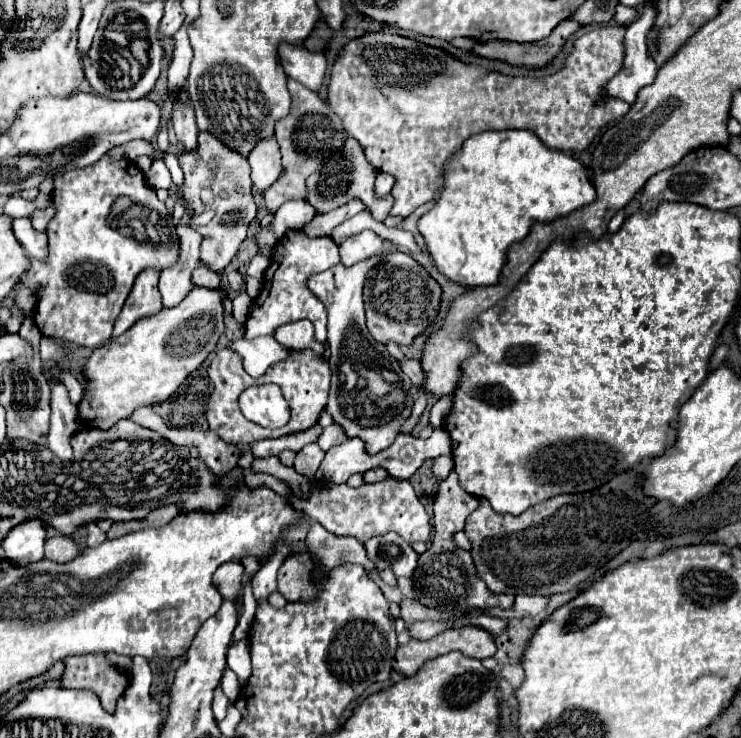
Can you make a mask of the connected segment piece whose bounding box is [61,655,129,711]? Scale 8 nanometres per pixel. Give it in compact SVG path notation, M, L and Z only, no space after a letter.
M81 655L65 661L65 673L61 677L63 687L91 689L99 695L103 709L113 711L115 701L127 687L127 675L111 667L105 655Z

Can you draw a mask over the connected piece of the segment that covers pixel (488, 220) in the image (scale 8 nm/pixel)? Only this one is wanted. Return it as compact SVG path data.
M489 131L489 133L479 133L479 135L469 137L463 143L463 149L455 157L451 157L451 161L445 165L445 185L443 185L443 189L439 193L439 199L437 199L435 207L419 219L419 231L425 237L425 243L427 243L427 249L431 253L433 263L437 265L437 269L449 281L455 281L455 283L465 285L465 287L485 287L485 285L499 283L501 271L503 271L503 267L507 263L507 251L509 251L509 247L513 247L515 243L521 243L529 235L529 231L531 231L531 227L535 223L551 223L557 217L567 217L573 211L577 211L577 209L581 209L581 207L585 207L587 203L593 203L593 201L595 201L595 185L591 183L591 179L589 179L587 169L583 167L583 163L579 163L577 159L573 159L567 153L551 151L551 149L543 147L543 143L531 131L499 131L499 133Z

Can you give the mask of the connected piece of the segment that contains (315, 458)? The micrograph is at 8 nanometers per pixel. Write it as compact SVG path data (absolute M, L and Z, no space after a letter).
M311 443L311 445L305 445L297 457L295 457L295 463L293 463L293 469L305 477L315 477L315 471L319 469L319 463L321 463L321 449Z

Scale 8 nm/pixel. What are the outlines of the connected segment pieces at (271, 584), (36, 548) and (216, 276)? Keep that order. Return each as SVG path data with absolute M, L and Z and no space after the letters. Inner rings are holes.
M279 543L279 547L275 547L275 555L271 555L271 559L267 559L263 563L261 571L255 575L253 595L255 595L257 603L261 603L273 591L277 591L277 571L279 571L279 567L287 555L289 555L289 547L285 543Z
M41 519L19 523L3 541L7 559L17 565L29 565L43 559L45 539L45 523Z
M199 265L193 271L193 283L199 285L199 287L211 287L211 289L215 289L215 287L221 285L221 277L223 277L221 271L211 271L205 265Z

